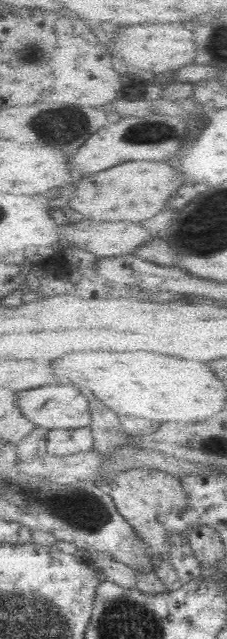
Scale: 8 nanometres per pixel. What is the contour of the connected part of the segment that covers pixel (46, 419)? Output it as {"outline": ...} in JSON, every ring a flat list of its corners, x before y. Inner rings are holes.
{"outline":[[44,386,44,388,28,390,28,392,22,392,19,401,25,414,30,417,30,420,34,420,43,432,56,428,86,428,92,424,90,404,88,404,86,396,84,394,72,394,70,388]]}

